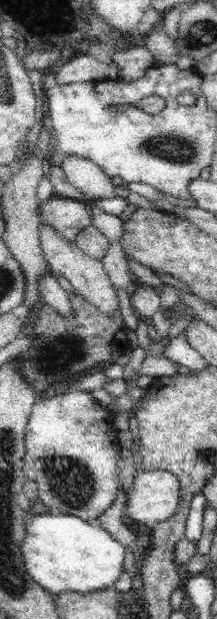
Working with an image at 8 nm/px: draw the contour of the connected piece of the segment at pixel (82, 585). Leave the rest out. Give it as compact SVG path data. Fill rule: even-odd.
M73 514L35 515L27 519L27 531L20 545L28 575L52 596L65 590L88 592L113 587L125 567L125 547L104 528L93 527Z

